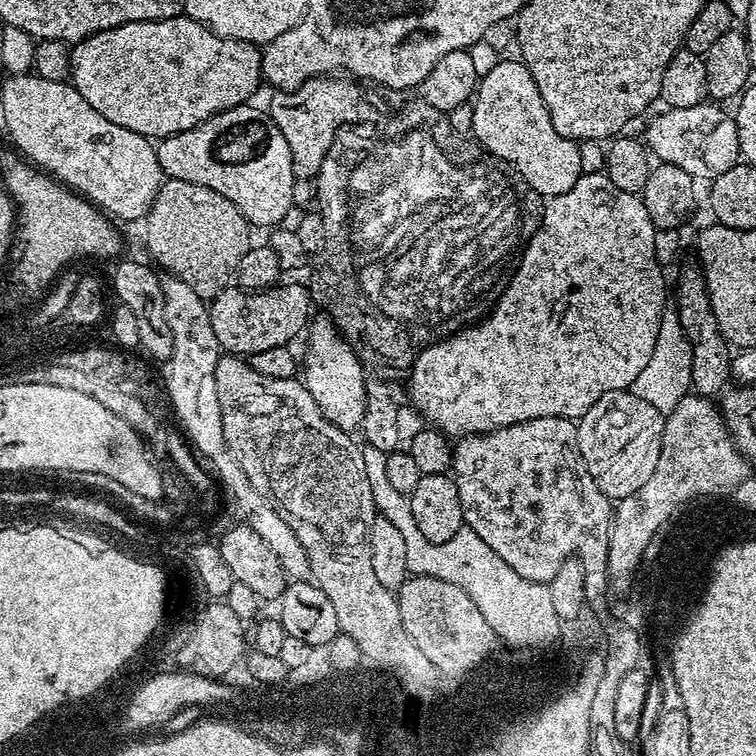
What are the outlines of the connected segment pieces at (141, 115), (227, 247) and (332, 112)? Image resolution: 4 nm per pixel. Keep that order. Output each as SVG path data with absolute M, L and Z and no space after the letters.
M177 14L165 20L130 22L93 36L87 36L85 40L79 41L71 49L71 54L72 74L70 83L73 88L78 90L78 94L82 94L82 98L86 98L86 102L90 102L90 106L94 106L94 110L98 110L98 114L102 114L102 118L110 118L110 122L114 122L118 126L126 126L126 130L134 130L149 138L173 136L182 130L190 130L194 126L198 126L203 120L209 120L212 116L225 112L228 108L238 108L242 104L249 103L253 99L251 96L255 94L256 87L262 84L262 73L260 71L262 52L257 45L214 34L206 25L198 23L197 20L193 20L187 14Z
M165 179L144 226L144 240L155 263L205 298L214 298L233 283L250 247L250 225L238 206L230 198L222 198L222 194L194 182Z
M331 74L315 76L292 92L276 90L271 93L272 101L266 104L266 111L278 130L282 130L286 146L290 146L292 169L297 181L311 181L326 166L327 160L324 159L332 152L338 130L345 127L360 108L360 90L355 84L353 79Z

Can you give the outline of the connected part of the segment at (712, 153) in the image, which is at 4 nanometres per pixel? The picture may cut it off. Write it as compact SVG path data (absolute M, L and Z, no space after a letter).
M712 102L694 107L664 110L648 126L645 145L661 163L679 166L693 179L711 182L732 169L741 159L737 124Z

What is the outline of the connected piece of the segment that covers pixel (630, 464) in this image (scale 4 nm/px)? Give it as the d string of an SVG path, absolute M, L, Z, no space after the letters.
M631 390L602 394L602 398L598 398L598 402L594 402L594 406L590 406L590 410L580 417L576 424L576 441L580 447L580 457L584 459L584 469L588 472L589 481L602 490L609 500L619 502L627 495L634 494L654 473L662 446L665 419L665 413L654 410L654 406L642 402L642 398L634 398Z

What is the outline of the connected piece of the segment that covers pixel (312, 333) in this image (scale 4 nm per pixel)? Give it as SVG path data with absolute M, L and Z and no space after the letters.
M327 315L313 319L306 329L308 336L308 353L302 356L302 382L310 390L314 402L322 410L322 414L334 426L338 426L343 432L355 433L363 422L363 412L366 410L367 386L365 384L366 368L361 364L360 357L354 354L354 350L348 345L347 340L340 335L336 325Z

